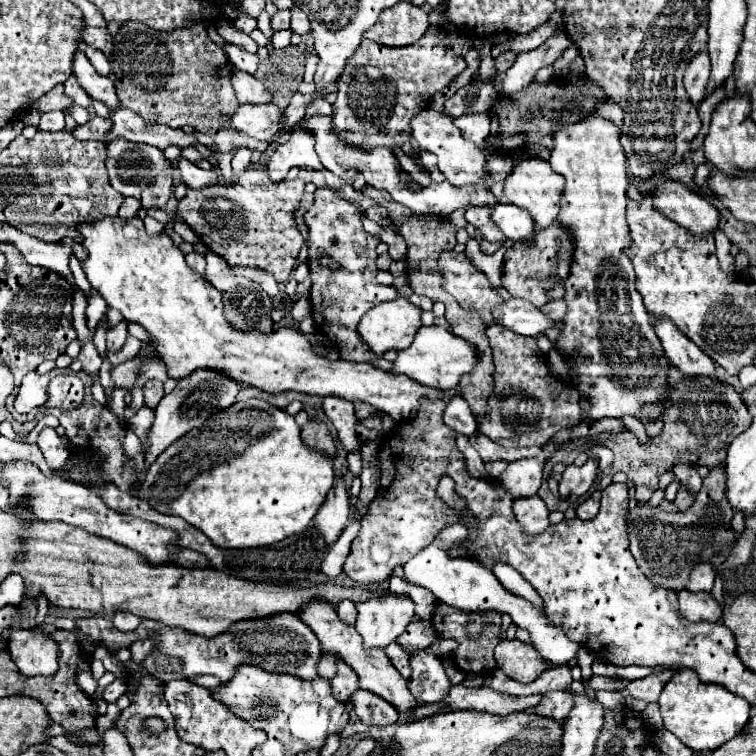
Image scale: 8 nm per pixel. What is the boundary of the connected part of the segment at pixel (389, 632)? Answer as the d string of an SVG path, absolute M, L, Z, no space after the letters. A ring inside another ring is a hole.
M381 595L357 605L355 629L363 637L365 647L385 649L405 633L411 621L415 621L415 613L407 595Z

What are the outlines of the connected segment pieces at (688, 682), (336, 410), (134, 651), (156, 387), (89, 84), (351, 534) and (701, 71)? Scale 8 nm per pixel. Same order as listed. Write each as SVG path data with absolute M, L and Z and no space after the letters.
M691 669L677 671L663 687L657 703L661 707L663 727L695 753L717 749L719 745L741 733L743 725L749 721L749 703L743 697L737 697L721 685L703 683Z
M325 397L323 409L325 409L327 419L335 425L343 449L347 449L349 453L353 453L355 449L359 449L359 445L355 443L355 413L353 403L349 403L345 399L339 399L339 397Z
M145 639L145 641L137 641L137 643L133 643L133 647L131 647L131 655L133 655L133 661L135 661L137 665L141 665L143 659L149 655L149 651L153 649L151 645L153 645L153 639Z
M151 379L151 381L147 381L147 385L145 385L143 391L145 391L145 403L147 403L151 409L155 409L157 403L159 403L159 399L163 397L163 383Z
M81 51L75 53L73 73L75 73L79 85L83 87L83 91L85 91L91 99L105 103L109 109L119 107L119 99L117 99L117 93L115 93L113 79L95 73L93 65L87 61L87 57L85 57Z
M353 519L351 525L341 533L339 541L329 547L329 553L327 553L325 561L323 561L323 575L327 575L327 577L337 577L337 575L341 573L343 563L345 563L347 553L349 553L349 545L351 545L351 541L355 539L355 533L359 531L359 523L361 523L361 521L355 521L355 519Z
M707 51L697 53L685 69L683 83L685 83L685 89L689 93L689 99L695 105L699 105L699 101L703 99L705 85L707 85L707 79L709 79L709 71L711 71L711 65L709 65L709 53Z

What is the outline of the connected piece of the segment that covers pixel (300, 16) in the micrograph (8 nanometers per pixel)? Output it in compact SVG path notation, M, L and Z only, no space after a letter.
M295 7L295 9L291 11L291 31L297 33L297 35L305 35L309 29L311 29L311 27L309 27L307 15L305 15L301 9Z

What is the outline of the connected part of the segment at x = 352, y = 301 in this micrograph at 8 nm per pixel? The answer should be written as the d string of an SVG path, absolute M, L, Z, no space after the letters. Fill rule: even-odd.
M341 197L327 199L327 201L317 199L313 207L309 209L309 213L305 215L305 221L309 225L309 269L313 279L311 293L313 293L315 327L321 335L325 335L327 339L335 343L343 359L371 363L377 359L377 355L371 353L367 345L359 339L357 323L375 305L397 297L395 287L385 287L375 281L375 275L377 275L375 247L379 243L379 237L363 231L357 205ZM323 251L341 267L339 269L323 267L319 263L319 259L323 257Z

